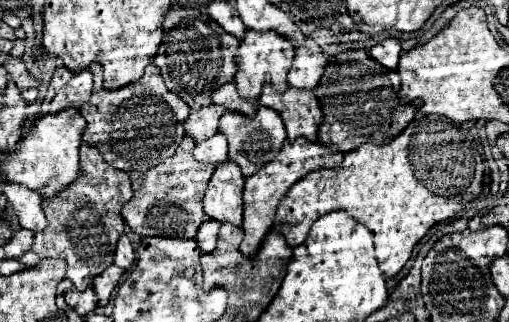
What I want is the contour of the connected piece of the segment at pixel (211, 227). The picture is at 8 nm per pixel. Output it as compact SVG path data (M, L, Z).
M208 220L208 222L202 224L202 228L198 230L196 242L198 242L198 246L200 246L200 250L202 250L204 254L214 252L216 242L218 242L218 230L220 230L220 226L222 226L222 224L216 222L216 220Z

